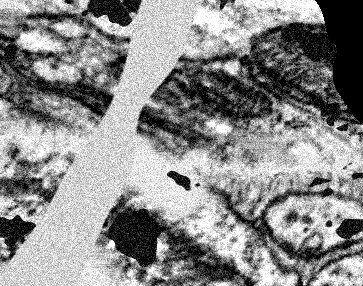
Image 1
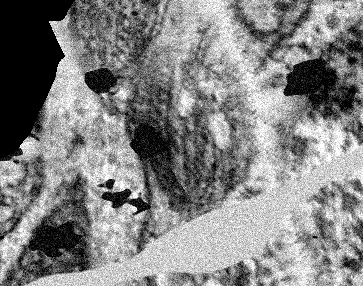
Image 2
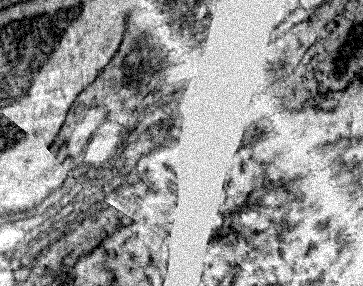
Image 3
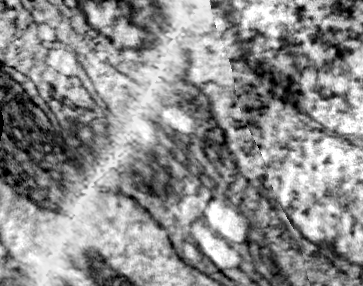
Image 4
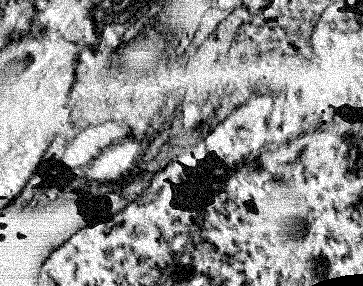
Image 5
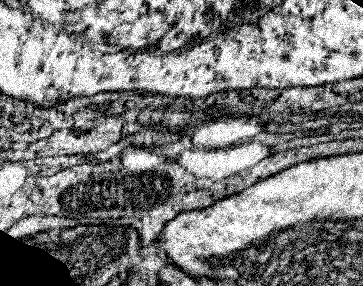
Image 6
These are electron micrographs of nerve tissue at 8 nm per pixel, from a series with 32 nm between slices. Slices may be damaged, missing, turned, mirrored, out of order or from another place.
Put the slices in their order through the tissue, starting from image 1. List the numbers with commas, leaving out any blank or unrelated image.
1, 2, 4, 3, 5, 6

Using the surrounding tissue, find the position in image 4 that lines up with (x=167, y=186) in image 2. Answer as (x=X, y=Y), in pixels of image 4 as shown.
(x=158, y=193)

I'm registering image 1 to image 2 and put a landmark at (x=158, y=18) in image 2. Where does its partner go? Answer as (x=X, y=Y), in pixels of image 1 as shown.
(x=304, y=103)

